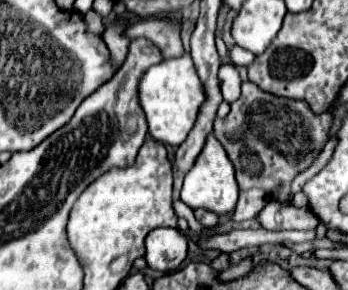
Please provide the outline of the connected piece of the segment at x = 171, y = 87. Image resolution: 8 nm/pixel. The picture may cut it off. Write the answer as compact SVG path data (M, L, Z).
M186 53L178 59L166 59L158 65L152 65L140 79L138 101L146 115L148 133L164 145L180 145L192 129L198 107L204 101L202 83L198 83L192 57Z

